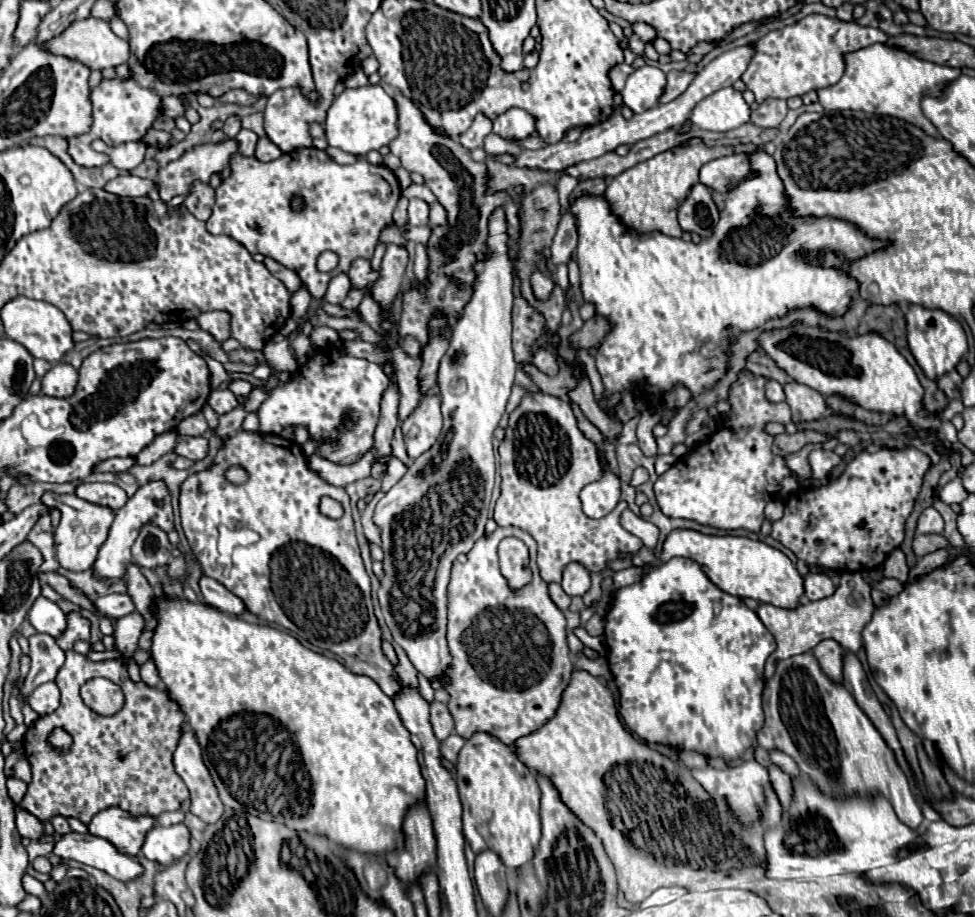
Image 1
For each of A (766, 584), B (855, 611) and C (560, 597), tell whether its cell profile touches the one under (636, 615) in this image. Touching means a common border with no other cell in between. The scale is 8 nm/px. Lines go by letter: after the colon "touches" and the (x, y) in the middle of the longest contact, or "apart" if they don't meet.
A: touches (708, 576)
B: touches (774, 640)
C: apart

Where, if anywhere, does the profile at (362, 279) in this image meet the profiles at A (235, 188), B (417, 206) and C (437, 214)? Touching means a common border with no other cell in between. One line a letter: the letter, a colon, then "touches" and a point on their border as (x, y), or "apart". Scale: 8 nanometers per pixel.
A: touches (354, 259)
B: apart
C: apart

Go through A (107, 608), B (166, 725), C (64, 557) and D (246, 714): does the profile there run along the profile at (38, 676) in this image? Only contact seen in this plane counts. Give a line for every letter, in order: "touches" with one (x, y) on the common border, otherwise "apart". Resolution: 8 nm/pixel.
A: apart
B: touches (62, 665)
C: apart
D: apart

